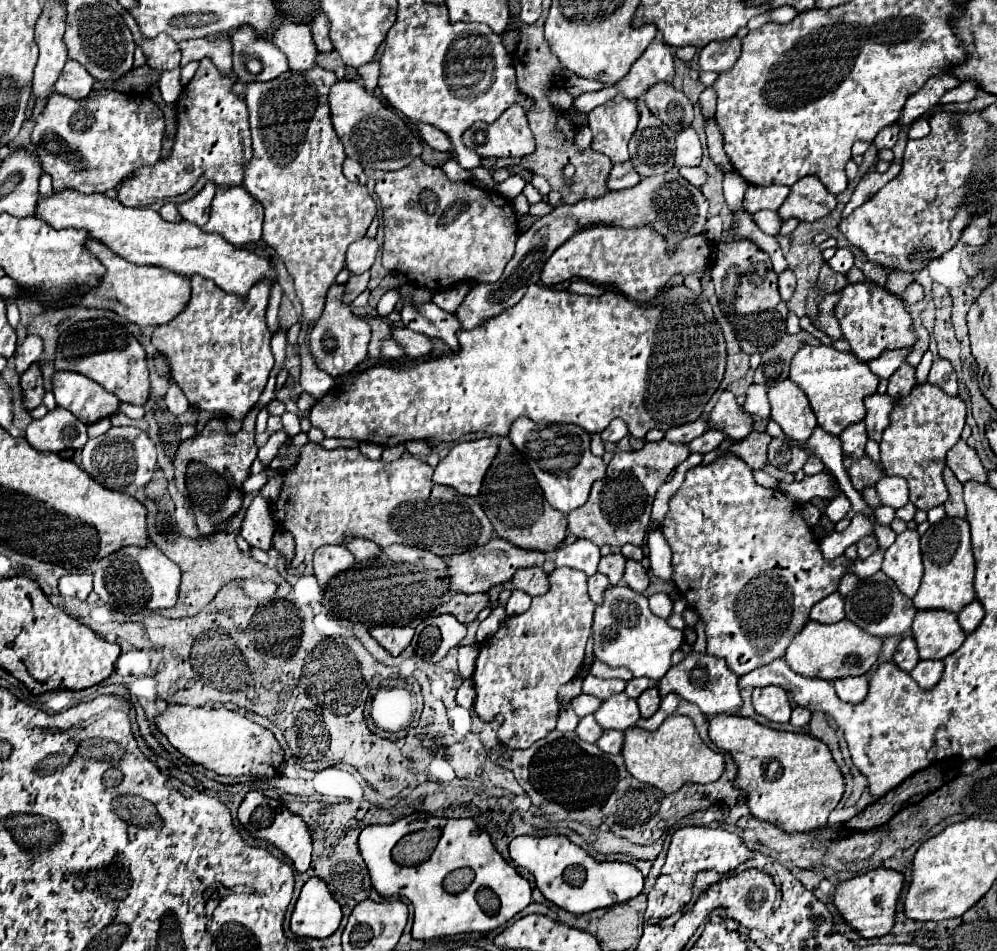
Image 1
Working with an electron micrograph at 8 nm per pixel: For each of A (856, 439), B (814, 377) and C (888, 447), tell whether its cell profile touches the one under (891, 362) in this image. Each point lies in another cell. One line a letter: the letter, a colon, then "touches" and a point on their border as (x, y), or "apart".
A: apart
B: touches (872, 371)
C: apart

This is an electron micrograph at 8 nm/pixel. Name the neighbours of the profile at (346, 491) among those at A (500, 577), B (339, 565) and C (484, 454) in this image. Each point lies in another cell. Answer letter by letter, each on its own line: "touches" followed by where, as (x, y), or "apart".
A: touches (469, 549)
B: touches (325, 545)
C: touches (449, 486)

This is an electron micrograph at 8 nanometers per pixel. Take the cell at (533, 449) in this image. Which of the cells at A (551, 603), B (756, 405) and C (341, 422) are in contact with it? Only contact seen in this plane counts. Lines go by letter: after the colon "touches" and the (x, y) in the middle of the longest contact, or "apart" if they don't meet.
A: apart
B: apart
C: touches (547, 422)

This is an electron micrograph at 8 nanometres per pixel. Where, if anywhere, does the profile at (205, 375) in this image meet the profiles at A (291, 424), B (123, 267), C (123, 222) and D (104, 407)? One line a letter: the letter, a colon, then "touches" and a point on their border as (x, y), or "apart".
A: apart
B: touches (183, 309)
C: touches (227, 291)
D: apart

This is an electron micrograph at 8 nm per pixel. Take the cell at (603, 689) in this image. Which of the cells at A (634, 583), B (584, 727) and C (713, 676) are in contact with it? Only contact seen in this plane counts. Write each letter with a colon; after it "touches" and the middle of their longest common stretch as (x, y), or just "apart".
A: apart
B: apart
C: apart

